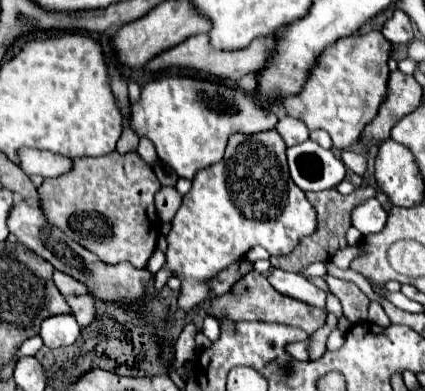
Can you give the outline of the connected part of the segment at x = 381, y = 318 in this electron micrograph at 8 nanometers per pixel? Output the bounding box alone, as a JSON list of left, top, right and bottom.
[368,301,391,328]

